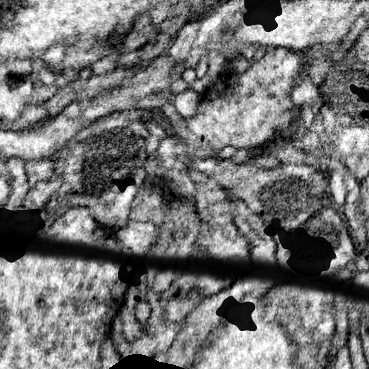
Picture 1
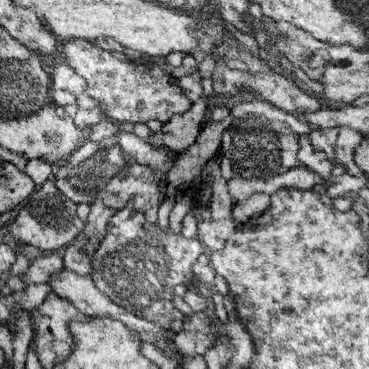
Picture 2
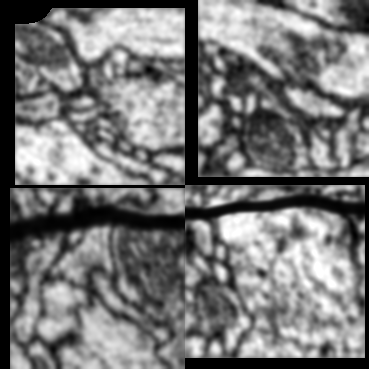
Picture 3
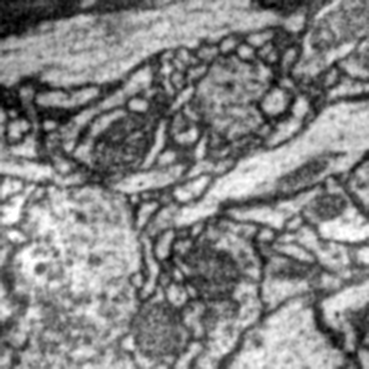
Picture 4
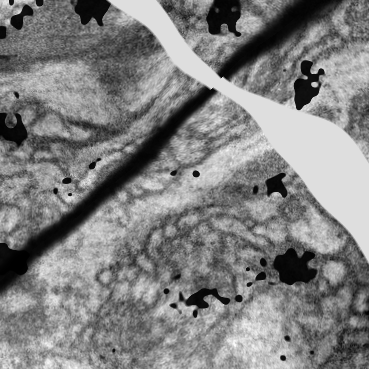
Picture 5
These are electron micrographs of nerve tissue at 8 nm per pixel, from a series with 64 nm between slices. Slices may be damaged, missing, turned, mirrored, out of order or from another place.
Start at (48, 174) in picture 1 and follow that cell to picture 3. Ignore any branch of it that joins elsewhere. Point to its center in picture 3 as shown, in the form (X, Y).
(342, 140)

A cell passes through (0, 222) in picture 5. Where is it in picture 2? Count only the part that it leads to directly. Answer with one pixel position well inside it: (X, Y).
(347, 185)

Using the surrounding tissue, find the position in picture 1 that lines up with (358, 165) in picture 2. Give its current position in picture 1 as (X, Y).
(5, 197)

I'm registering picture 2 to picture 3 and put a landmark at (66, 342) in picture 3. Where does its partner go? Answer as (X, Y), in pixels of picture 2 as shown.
(55, 354)

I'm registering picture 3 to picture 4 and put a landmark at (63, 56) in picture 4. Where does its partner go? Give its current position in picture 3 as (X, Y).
(324, 62)

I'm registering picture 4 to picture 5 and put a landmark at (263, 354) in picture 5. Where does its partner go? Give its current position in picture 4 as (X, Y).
(290, 355)

